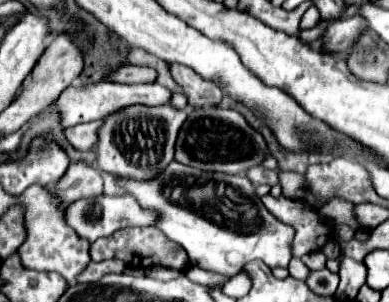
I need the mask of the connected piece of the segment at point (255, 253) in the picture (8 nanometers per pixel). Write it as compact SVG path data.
M173 161L153 181L119 179L117 185L127 189L141 207L159 213L155 227L187 251L191 265L233 277L253 259L261 259L269 267L287 267L291 261L295 229L265 209L245 175L209 173Z

